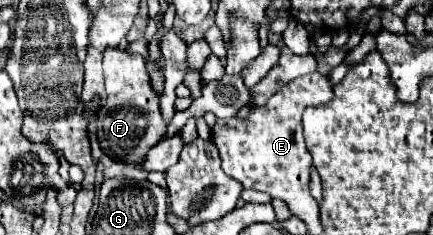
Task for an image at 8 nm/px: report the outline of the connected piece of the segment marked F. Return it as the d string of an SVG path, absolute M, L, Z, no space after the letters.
M107 48L103 54L103 74L107 86L105 110L97 120L97 138L103 152L115 162L141 166L149 148L165 136L165 122L159 110L159 96L149 84L145 60L119 48Z

